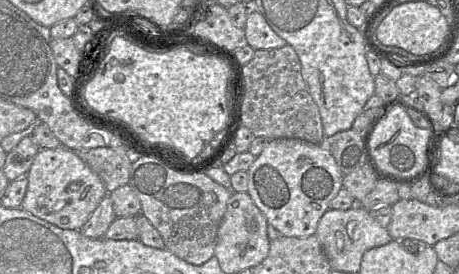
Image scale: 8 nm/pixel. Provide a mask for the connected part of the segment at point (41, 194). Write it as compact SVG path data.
M66 147L41 149L27 172L28 186L21 208L61 229L80 230L108 194L99 176Z

